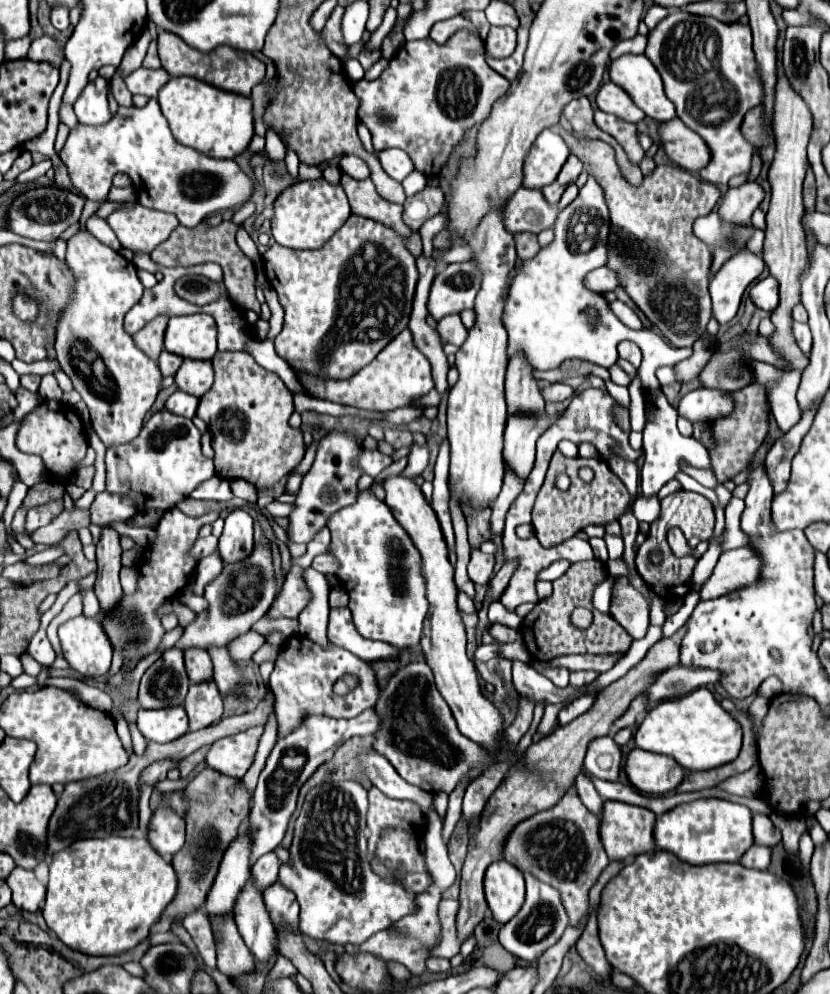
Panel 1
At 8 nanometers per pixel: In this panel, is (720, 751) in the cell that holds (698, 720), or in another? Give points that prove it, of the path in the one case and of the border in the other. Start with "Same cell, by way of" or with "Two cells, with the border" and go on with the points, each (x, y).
Same cell, by way of (701, 737)

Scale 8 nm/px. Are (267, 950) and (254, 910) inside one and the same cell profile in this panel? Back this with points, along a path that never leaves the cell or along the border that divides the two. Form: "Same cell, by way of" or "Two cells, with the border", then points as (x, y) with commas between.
Same cell, by way of (263, 927)

